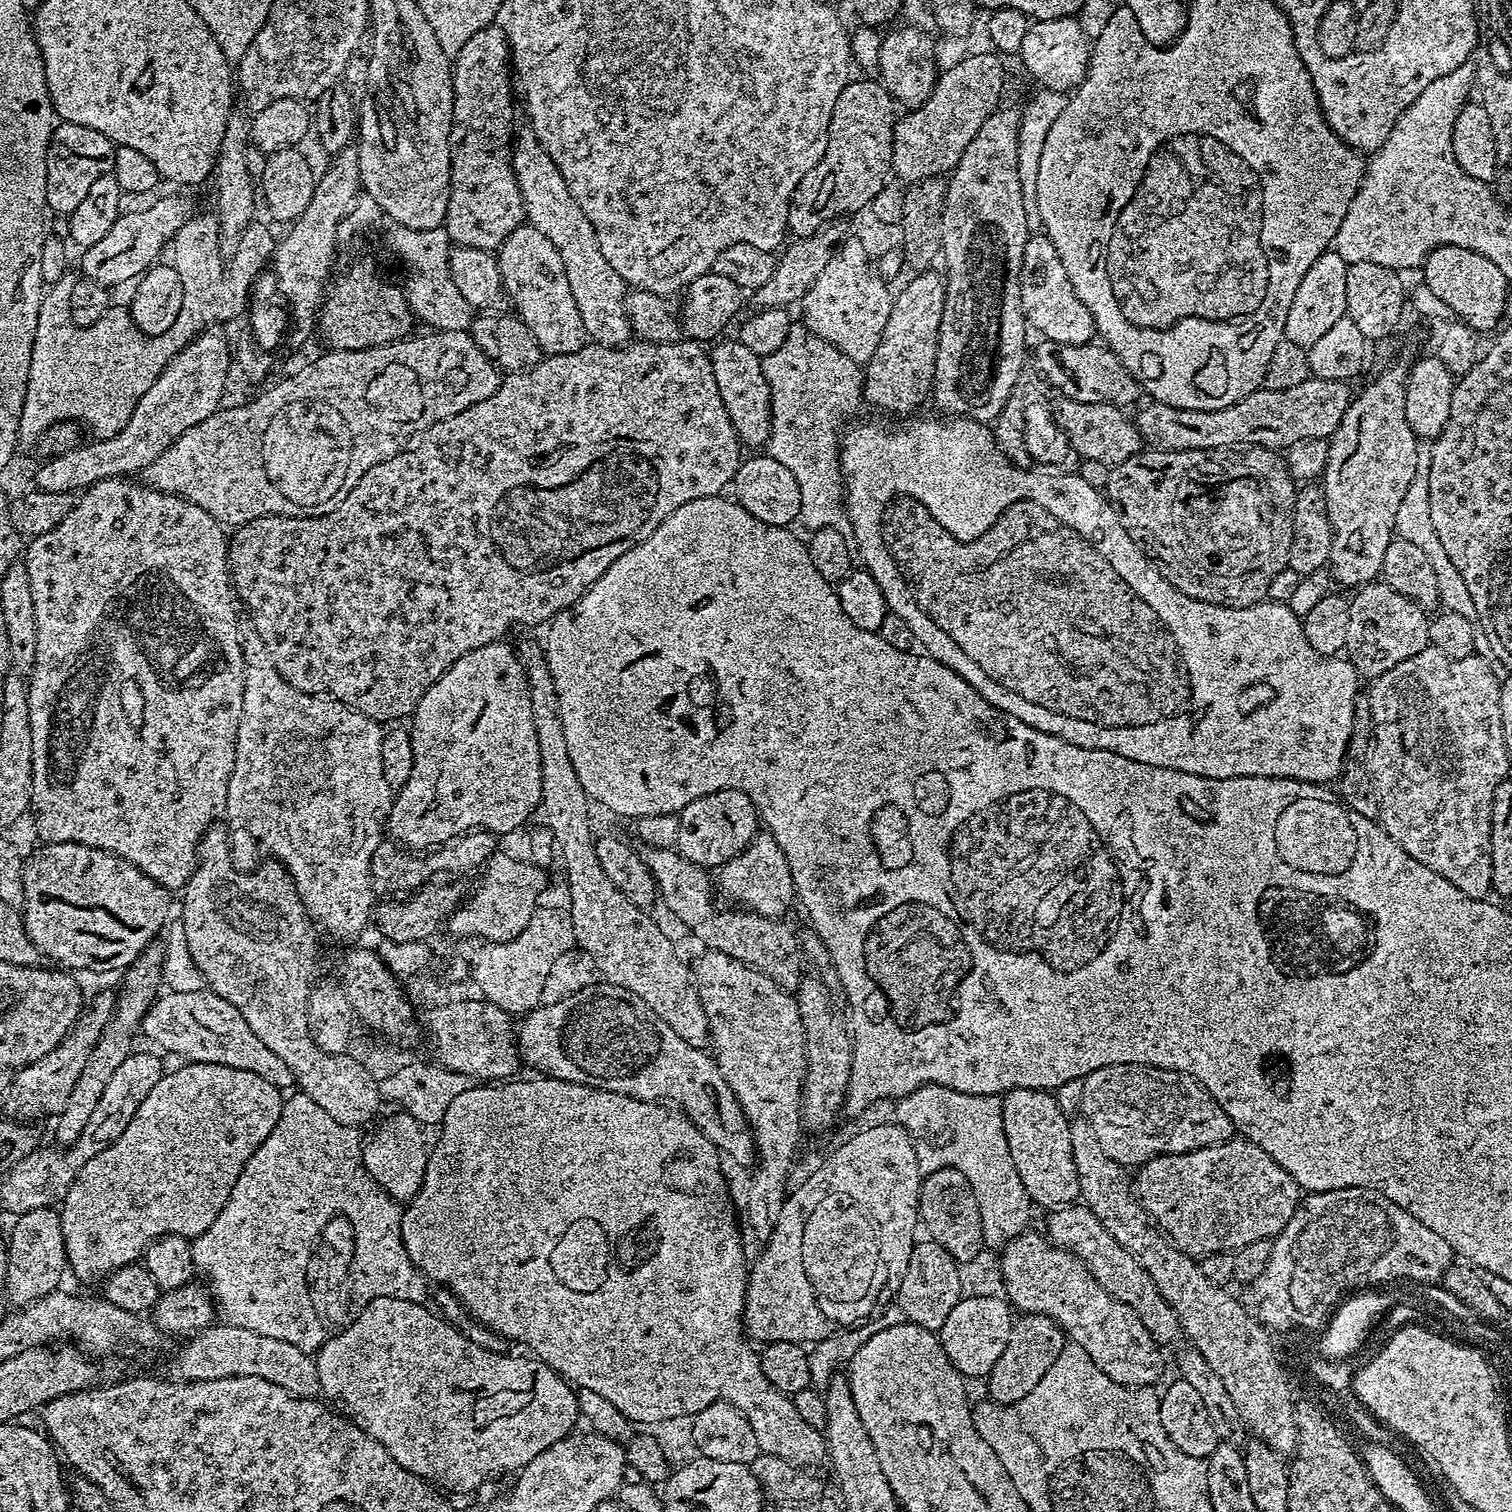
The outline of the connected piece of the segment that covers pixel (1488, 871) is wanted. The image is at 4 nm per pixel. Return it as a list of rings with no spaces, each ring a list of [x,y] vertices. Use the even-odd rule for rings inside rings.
[[[1431,646],[1423,648],[1414,658],[1406,658],[1406,662],[1398,662],[1394,670],[1386,670],[1386,674],[1375,677],[1371,681],[1372,689],[1368,692],[1366,703],[1372,715],[1373,741],[1370,745],[1370,771],[1372,780],[1380,795],[1379,823],[1406,850],[1410,858],[1418,858],[1422,866],[1430,866],[1434,874],[1442,874],[1446,882],[1454,882],[1462,894],[1466,894],[1472,900],[1483,900],[1492,892],[1492,867],[1490,866],[1490,826],[1492,825],[1492,803],[1494,802],[1494,790],[1503,780],[1509,779],[1510,761],[1506,758],[1506,746],[1502,742],[1502,714],[1498,710],[1498,690],[1500,680],[1496,676],[1497,669],[1483,656],[1471,656],[1470,658],[1450,658],[1442,654],[1442,650]]]

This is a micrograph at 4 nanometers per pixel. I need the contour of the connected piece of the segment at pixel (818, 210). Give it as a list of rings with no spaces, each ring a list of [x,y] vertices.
[[[876,78],[873,80],[853,79],[842,90],[842,94],[838,94],[838,102],[834,102],[834,114],[830,118],[826,154],[818,162],[818,166],[814,166],[814,170],[810,170],[810,174],[806,174],[802,182],[798,182],[792,195],[788,227],[793,237],[813,236],[820,229],[839,221],[836,220],[839,216],[851,217],[853,213],[870,203],[889,183],[892,172],[892,143],[898,119],[896,109],[898,108],[893,96]]]

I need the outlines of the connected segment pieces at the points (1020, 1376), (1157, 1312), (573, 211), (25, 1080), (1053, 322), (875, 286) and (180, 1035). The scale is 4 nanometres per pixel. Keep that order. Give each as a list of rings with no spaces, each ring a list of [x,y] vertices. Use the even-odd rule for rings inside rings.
[[[1033,1312],[1021,1315],[1010,1330],[1006,1350],[1003,1350],[1002,1356],[986,1377],[988,1392],[992,1395],[989,1397],[998,1404],[1013,1404],[1026,1398],[1026,1394],[1030,1394],[1030,1390],[1038,1386],[1042,1374],[1046,1374],[1050,1366],[1054,1366],[1058,1354],[1062,1354],[1065,1343],[1066,1333],[1054,1318]]]
[[[1083,1202],[1062,1204],[1049,1211],[1047,1216],[1046,1232],[1052,1243],[1067,1252],[1072,1252],[1087,1266],[1090,1274],[1102,1286],[1102,1290],[1106,1290],[1118,1302],[1135,1310],[1157,1344],[1167,1346],[1171,1340],[1181,1339],[1180,1316],[1174,1310],[1174,1306],[1170,1306],[1170,1302],[1166,1302],[1166,1298],[1162,1296],[1162,1290],[1154,1286],[1154,1278],[1146,1274],[1142,1262],[1138,1262],[1138,1258],[1134,1258],[1134,1254],[1130,1254],[1126,1246],[1117,1242],[1114,1234],[1110,1234],[1106,1226],[1102,1226],[1102,1222],[1089,1210],[1087,1204]]]
[[[535,132],[515,133],[512,169],[522,194],[527,223],[542,230],[542,234],[554,242],[554,250],[562,254],[562,266],[566,266],[566,278],[570,281],[574,303],[578,306],[578,314],[582,314],[582,326],[586,326],[589,337],[595,343],[609,346],[629,343],[634,329],[628,319],[625,282],[602,255],[602,246],[598,242],[598,234],[594,234],[594,226],[590,226],[590,218],[586,218],[586,214],[582,214],[582,206],[574,202],[566,186],[566,178],[562,178],[558,166],[554,166],[554,158],[550,158]]]
[[[115,991],[100,992],[89,1004],[87,1001],[81,1007],[80,1017],[69,1028],[66,1038],[62,1038],[62,1042],[58,1042],[58,1046],[54,1046],[54,1050],[50,1054],[38,1058],[38,1062],[28,1064],[13,1075],[16,1077],[13,1078],[12,1085],[8,1088],[8,1108],[12,1111],[9,1113],[15,1119],[21,1122],[37,1122],[36,1120],[42,1119],[43,1116],[54,1118],[63,1110],[66,1106],[66,1098],[70,1098],[70,1090],[74,1090],[74,1082],[78,1082],[82,1069],[90,1059],[90,1053],[94,1050],[94,1046],[98,1046],[98,1038],[102,1038],[102,1030],[106,1030],[110,1018],[116,1015],[116,998]]]
[[[1029,235],[1026,254],[1022,254],[1020,297],[1024,319],[1033,333],[1041,332],[1039,335],[1045,340],[1070,346],[1093,343],[1097,335],[1094,318],[1090,310],[1082,306],[1078,294],[1074,294],[1066,266],[1062,266],[1062,258],[1058,258],[1058,250],[1054,250],[1054,242],[1047,235]]]
[[[855,236],[845,239],[831,256],[829,265],[819,274],[818,281],[802,298],[800,309],[804,327],[816,337],[836,346],[842,354],[854,359],[856,364],[867,365],[881,342],[882,331],[886,328],[887,319],[893,310],[894,294],[885,283],[887,284],[887,281],[875,270],[872,257],[867,254],[862,242]]]
[[[165,991],[156,997],[150,1010],[144,1015],[143,1035],[148,1035],[157,1049],[165,1048],[173,1052],[184,1062],[194,1064],[221,1064],[234,1066],[238,1070],[250,1070],[250,1074],[258,1074],[258,1078],[266,1078],[275,1088],[288,1090],[294,1081],[290,1066],[250,1030],[246,1018],[226,1002],[216,992],[174,992]],[[289,1087],[289,1088],[288,1088]],[[288,1088],[288,1089],[287,1089]]]

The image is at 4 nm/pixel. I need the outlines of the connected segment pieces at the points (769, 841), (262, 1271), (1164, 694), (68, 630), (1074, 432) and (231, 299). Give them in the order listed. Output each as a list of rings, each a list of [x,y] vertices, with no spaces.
[[[767,830],[757,831],[754,839],[740,851],[739,856],[730,858],[725,864],[720,865],[718,875],[720,875],[720,880],[718,876],[719,891],[721,888],[736,903],[733,905],[749,912],[756,912],[760,916],[783,917],[785,915],[783,912],[796,900],[796,887],[790,874],[790,862],[786,862],[786,854],[782,854],[782,846],[778,846],[772,833]]]
[[[293,1091],[285,1099],[278,1126],[270,1130],[270,1138],[250,1154],[222,1214],[210,1222],[210,1230],[191,1241],[192,1262],[206,1275],[212,1276],[211,1291],[217,1307],[222,1308],[225,1321],[242,1326],[268,1338],[281,1339],[298,1346],[303,1352],[315,1353],[324,1338],[324,1322],[318,1317],[309,1296],[307,1262],[321,1230],[333,1216],[366,1216],[384,1204],[381,1187],[373,1180],[363,1162],[363,1137],[356,1128],[334,1122],[314,1098],[304,1092]]]
[[[948,418],[945,419],[945,424],[940,420],[911,420],[904,422],[909,422],[909,424],[904,424],[901,428],[896,429],[892,429],[888,424],[860,424],[857,428],[849,427],[842,436],[840,469],[844,472],[844,483],[846,485],[844,503],[852,523],[852,536],[854,537],[855,547],[858,549],[859,559],[860,556],[864,559],[863,567],[872,575],[874,582],[878,582],[878,586],[888,603],[891,615],[893,617],[897,616],[916,635],[917,642],[921,644],[919,647],[927,655],[933,656],[935,660],[942,662],[950,670],[954,670],[954,674],[958,674],[966,682],[970,682],[970,686],[974,686],[974,690],[978,690],[978,694],[982,694],[982,698],[986,698],[986,702],[990,702],[998,710],[1002,710],[1006,714],[1010,714],[1038,730],[1049,732],[1052,736],[1062,738],[1074,746],[1110,750],[1114,754],[1122,754],[1122,758],[1130,758],[1134,762],[1142,762],[1146,766],[1165,768],[1166,770],[1182,770],[1186,774],[1198,774],[1202,778],[1214,778],[1215,780],[1221,780],[1222,778],[1250,778],[1253,776],[1254,778],[1286,778],[1287,780],[1301,780],[1307,784],[1328,786],[1331,785],[1331,780],[1333,783],[1339,777],[1340,772],[1344,769],[1344,762],[1348,754],[1348,743],[1352,741],[1352,728],[1356,724],[1356,706],[1358,703],[1356,695],[1360,692],[1362,677],[1352,664],[1351,659],[1341,658],[1340,656],[1323,656],[1318,654],[1318,650],[1314,650],[1314,646],[1310,646],[1310,642],[1306,640],[1306,634],[1304,633],[1304,621],[1298,615],[1298,612],[1296,616],[1292,606],[1284,602],[1261,602],[1255,604],[1252,608],[1223,608],[1217,604],[1190,598],[1186,594],[1182,594],[1174,586],[1170,586],[1170,582],[1166,582],[1166,578],[1162,578],[1162,574],[1157,570],[1156,565],[1132,541],[1130,534],[1126,534],[1119,516],[1116,515],[1116,509],[1108,503],[1105,493],[1101,489],[1084,482],[1080,474],[1059,476],[1056,473],[1059,471],[1056,470],[1028,471],[1020,469],[1019,466],[1012,464],[1004,456],[999,446],[996,445],[993,429],[976,420]]]
[[[123,476],[106,478],[102,482],[92,484],[77,499],[76,504],[54,526],[54,530],[46,530],[46,534],[33,536],[27,541],[26,551],[22,556],[22,563],[30,574],[30,594],[34,594],[34,618],[38,618],[38,654],[34,654],[34,666],[30,670],[28,681],[28,697],[30,698],[30,734],[34,738],[34,794],[32,795],[31,811],[36,812],[36,828],[40,831],[40,840],[49,844],[58,842],[74,842],[113,852],[115,856],[126,858],[128,862],[138,866],[154,882],[158,882],[169,890],[182,890],[188,884],[190,874],[194,874],[200,840],[204,832],[211,828],[219,812],[225,811],[228,803],[228,787],[230,786],[230,774],[234,770],[234,758],[236,757],[236,743],[238,742],[238,722],[242,718],[242,686],[244,685],[244,651],[240,645],[242,633],[236,629],[237,601],[234,599],[234,589],[230,583],[230,569],[228,566],[229,537],[226,535],[225,525],[219,524],[202,506],[194,506],[194,502],[184,500],[181,496],[175,496],[169,492],[159,492],[157,488],[150,488],[143,482]]]
[[[1067,398],[1055,401],[1054,415],[1056,424],[1068,439],[1069,449],[1080,455],[1081,461],[1097,460],[1107,466],[1115,466],[1126,462],[1126,458],[1141,451],[1140,430],[1131,419],[1128,420],[1123,411],[1112,404],[1087,404],[1074,402]]]
[[[194,214],[178,230],[178,234],[172,239],[170,245],[170,263],[178,270],[178,278],[182,278],[182,307],[184,308],[184,328],[192,328],[192,333],[196,336],[205,331],[215,320],[232,320],[235,316],[242,317],[249,307],[250,289],[257,275],[265,271],[266,265],[273,259],[274,239],[272,232],[264,224],[253,222],[244,227],[244,233],[235,241],[236,249],[232,252],[232,257],[224,261],[224,256],[220,253],[222,237],[220,234],[220,222],[215,215],[200,216]]]

